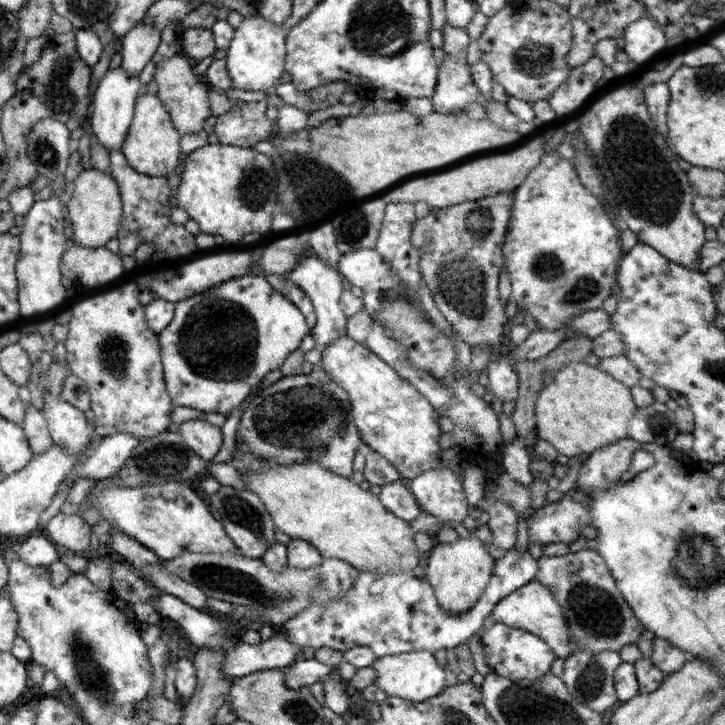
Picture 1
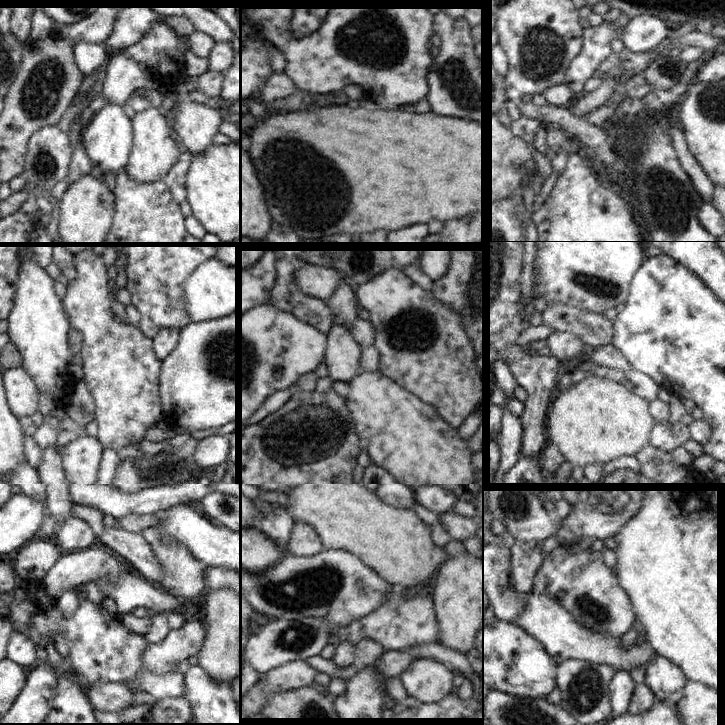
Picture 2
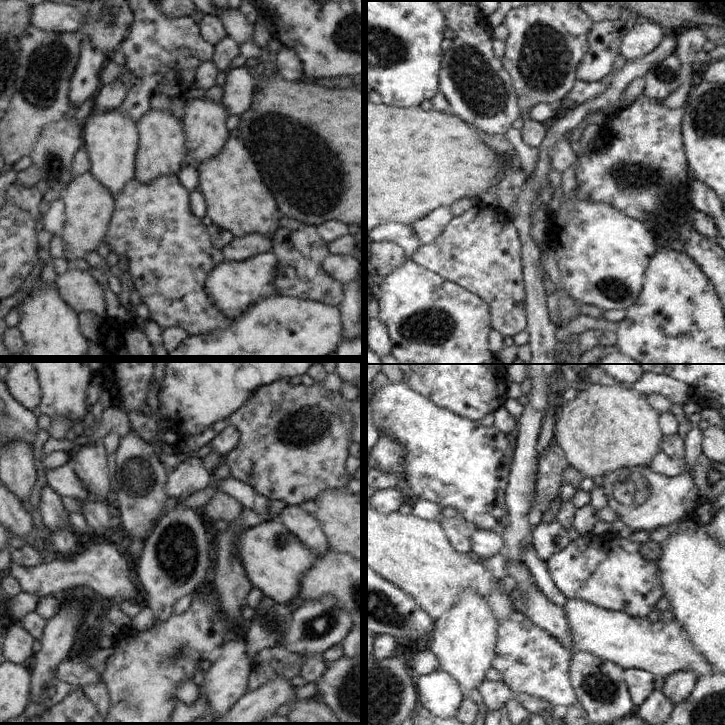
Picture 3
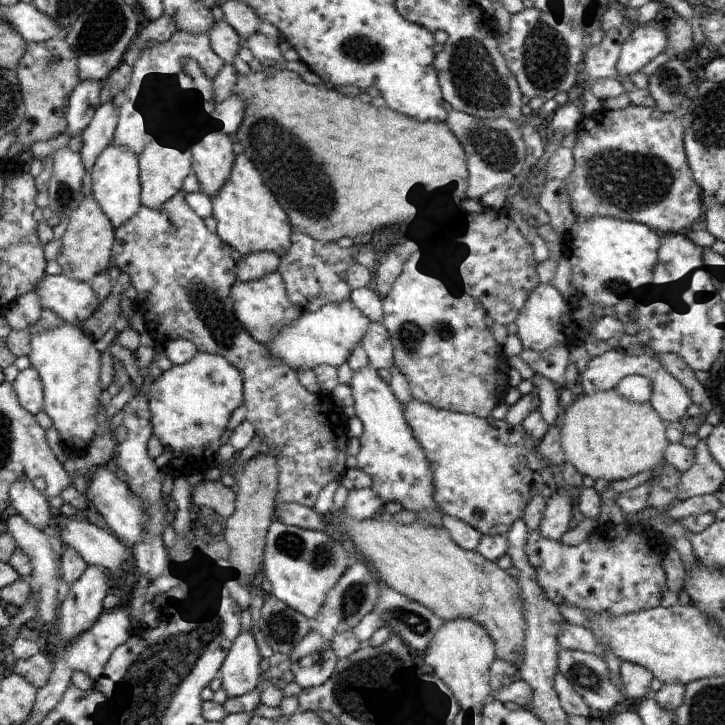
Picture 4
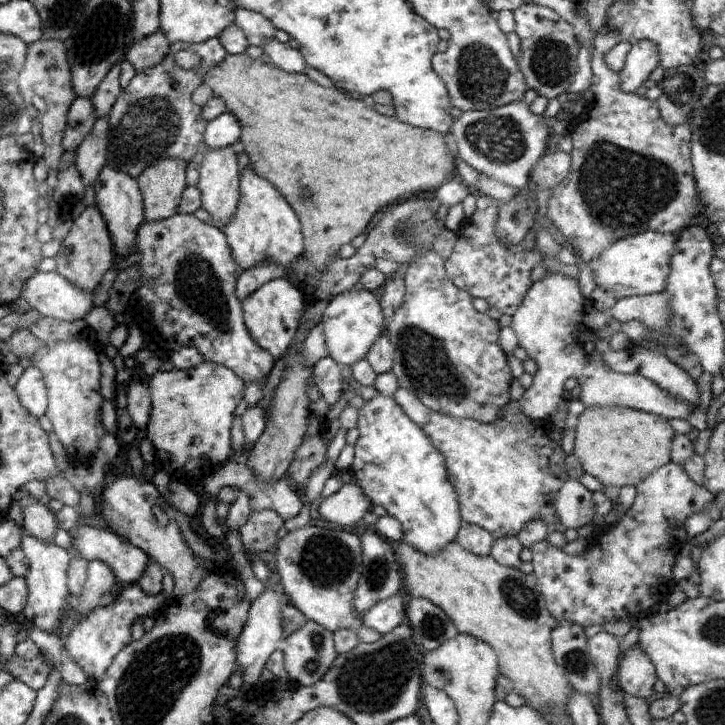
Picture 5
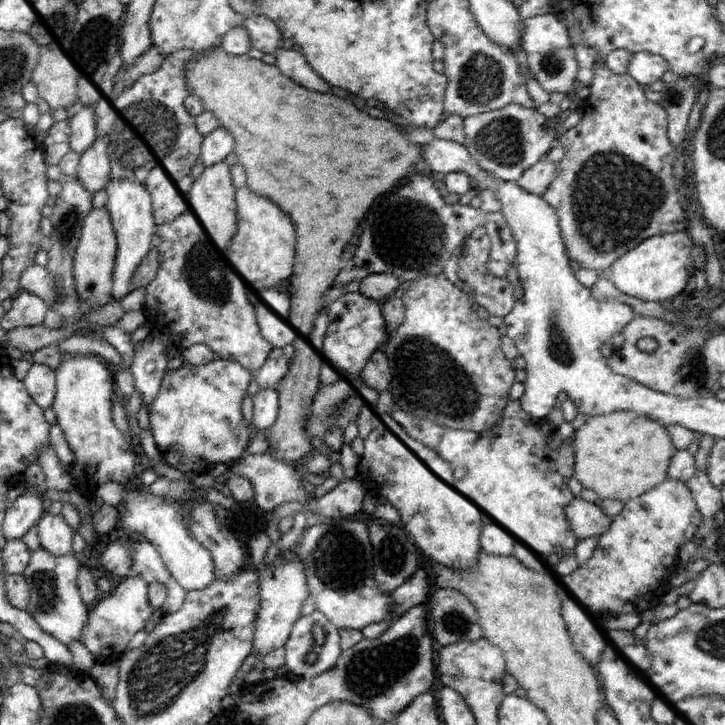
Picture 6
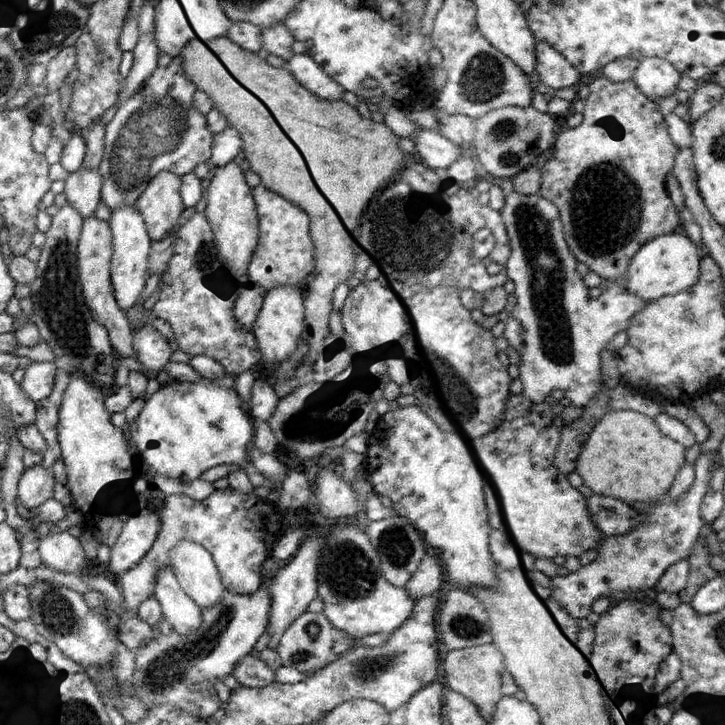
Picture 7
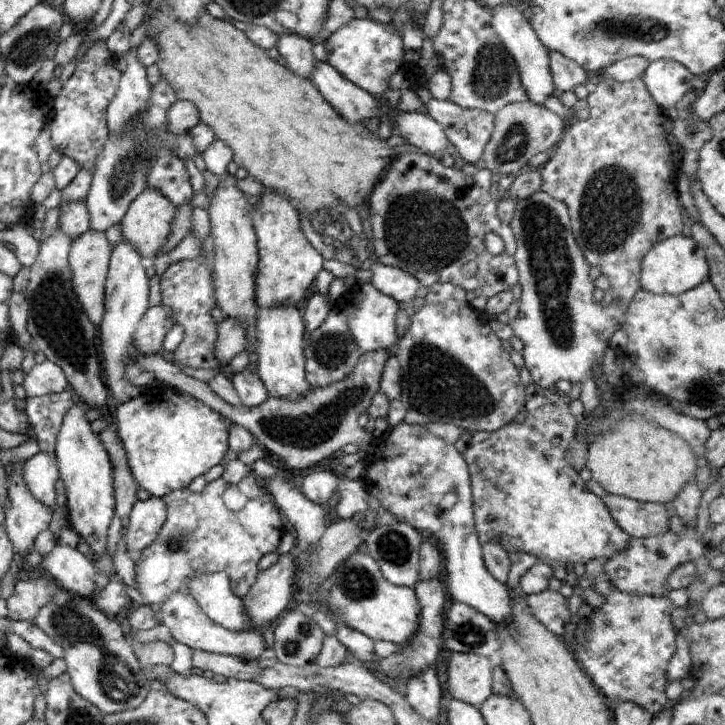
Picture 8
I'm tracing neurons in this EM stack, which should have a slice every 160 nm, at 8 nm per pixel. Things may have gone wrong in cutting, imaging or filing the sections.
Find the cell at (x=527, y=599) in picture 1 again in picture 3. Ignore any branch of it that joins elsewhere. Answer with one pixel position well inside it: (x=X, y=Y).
(x=644, y=649)

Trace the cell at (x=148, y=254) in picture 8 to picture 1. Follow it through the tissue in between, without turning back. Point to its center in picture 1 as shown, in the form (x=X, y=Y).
(x=153, y=147)

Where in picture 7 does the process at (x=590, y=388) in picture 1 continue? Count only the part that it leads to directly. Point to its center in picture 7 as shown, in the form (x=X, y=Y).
(x=625, y=457)

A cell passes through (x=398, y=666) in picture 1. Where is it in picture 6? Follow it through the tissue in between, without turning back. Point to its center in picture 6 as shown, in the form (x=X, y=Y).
(x=460, y=723)

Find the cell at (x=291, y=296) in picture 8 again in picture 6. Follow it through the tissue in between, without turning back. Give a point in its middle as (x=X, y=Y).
(x=262, y=254)

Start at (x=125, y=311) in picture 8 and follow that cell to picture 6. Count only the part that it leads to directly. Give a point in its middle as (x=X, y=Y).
(x=129, y=204)

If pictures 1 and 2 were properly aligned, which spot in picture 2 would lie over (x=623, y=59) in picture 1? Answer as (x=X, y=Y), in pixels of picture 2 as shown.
(x=624, y=39)

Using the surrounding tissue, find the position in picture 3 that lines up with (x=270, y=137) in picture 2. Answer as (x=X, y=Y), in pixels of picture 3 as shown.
(x=271, y=121)

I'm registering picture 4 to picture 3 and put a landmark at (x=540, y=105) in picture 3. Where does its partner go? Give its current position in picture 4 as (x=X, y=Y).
(x=535, y=103)

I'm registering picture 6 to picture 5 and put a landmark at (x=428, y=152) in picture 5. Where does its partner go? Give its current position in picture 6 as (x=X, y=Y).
(x=423, y=156)

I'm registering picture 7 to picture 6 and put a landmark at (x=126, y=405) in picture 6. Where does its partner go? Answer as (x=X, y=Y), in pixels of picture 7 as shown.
(x=123, y=408)

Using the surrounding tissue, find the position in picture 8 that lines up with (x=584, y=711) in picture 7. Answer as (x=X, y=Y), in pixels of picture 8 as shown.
(x=579, y=714)

